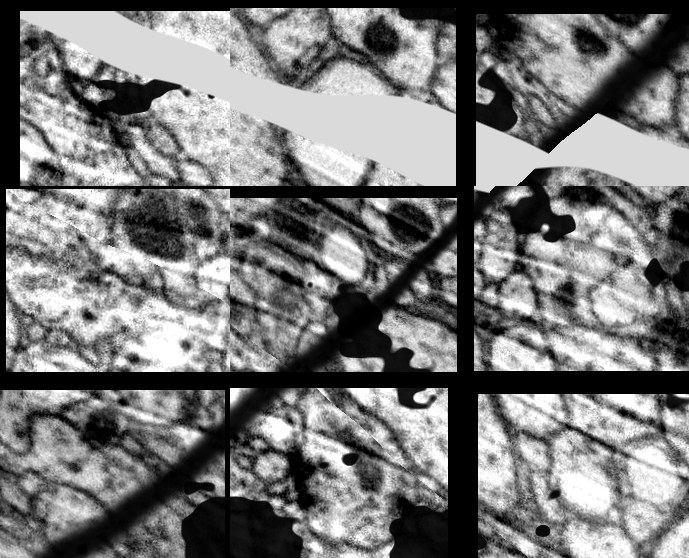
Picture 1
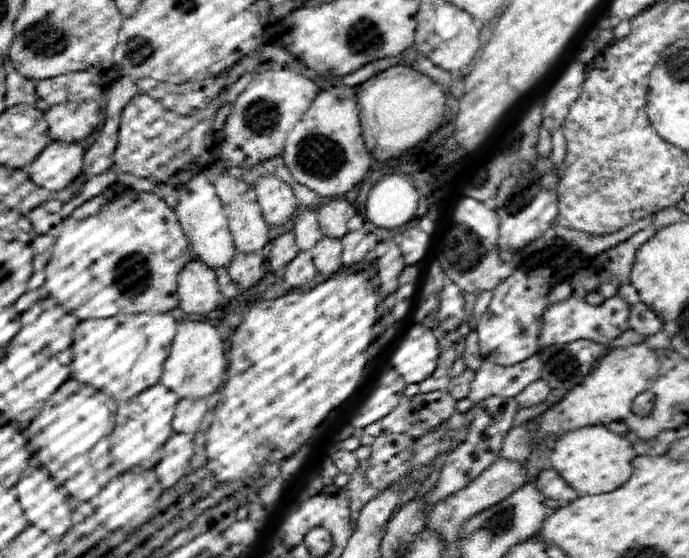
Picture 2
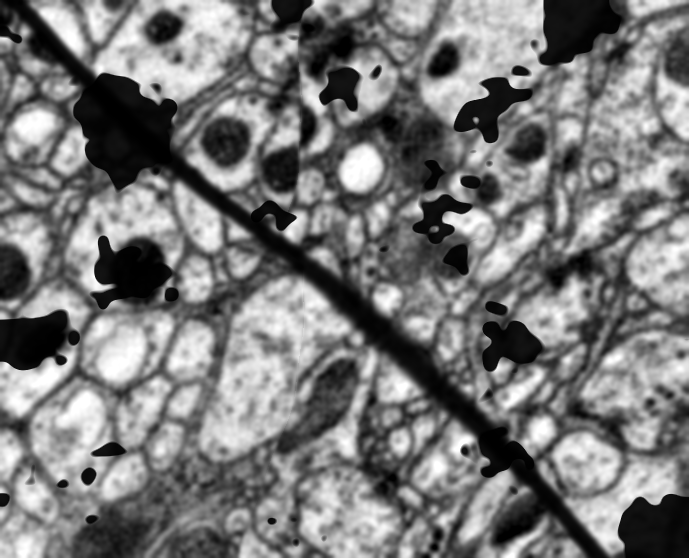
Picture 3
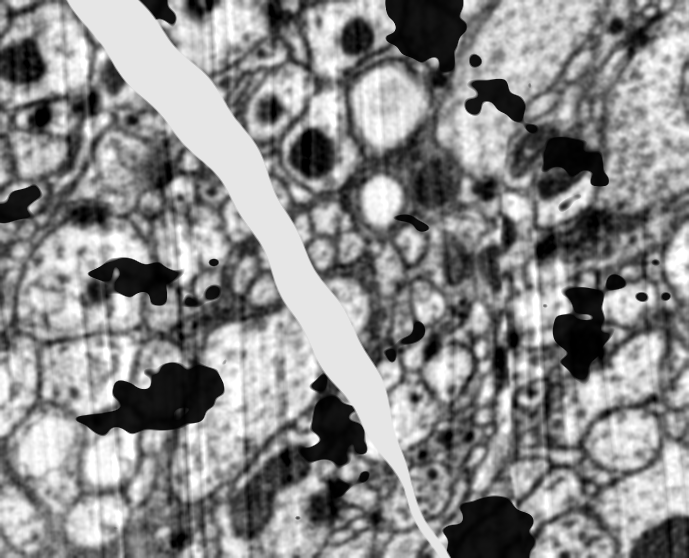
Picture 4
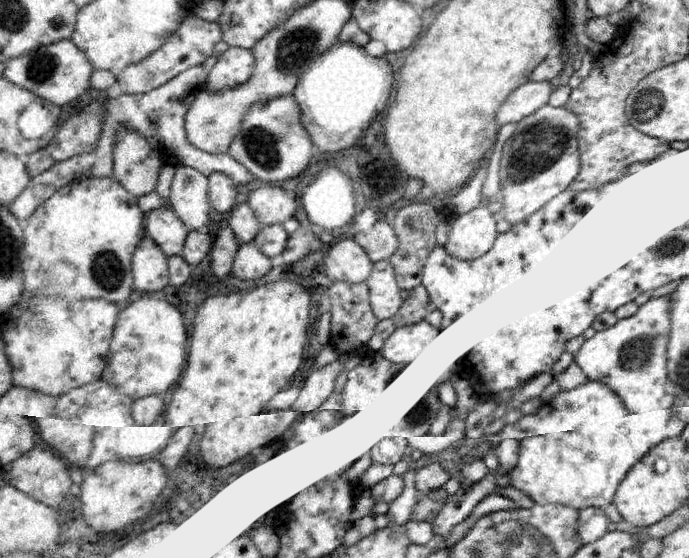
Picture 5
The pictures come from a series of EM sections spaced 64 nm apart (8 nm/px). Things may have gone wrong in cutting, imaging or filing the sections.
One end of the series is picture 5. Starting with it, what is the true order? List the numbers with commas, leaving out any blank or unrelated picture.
5, 1, 4, 2, 3

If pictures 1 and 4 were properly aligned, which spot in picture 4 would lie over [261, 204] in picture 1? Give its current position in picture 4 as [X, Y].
[460, 170]

